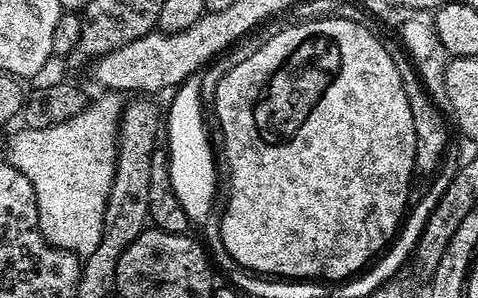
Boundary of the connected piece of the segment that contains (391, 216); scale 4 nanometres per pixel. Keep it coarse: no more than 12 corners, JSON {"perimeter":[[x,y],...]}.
{"perimeter":[[281,27],[216,87],[222,242],[355,277],[410,204],[381,37]]}

